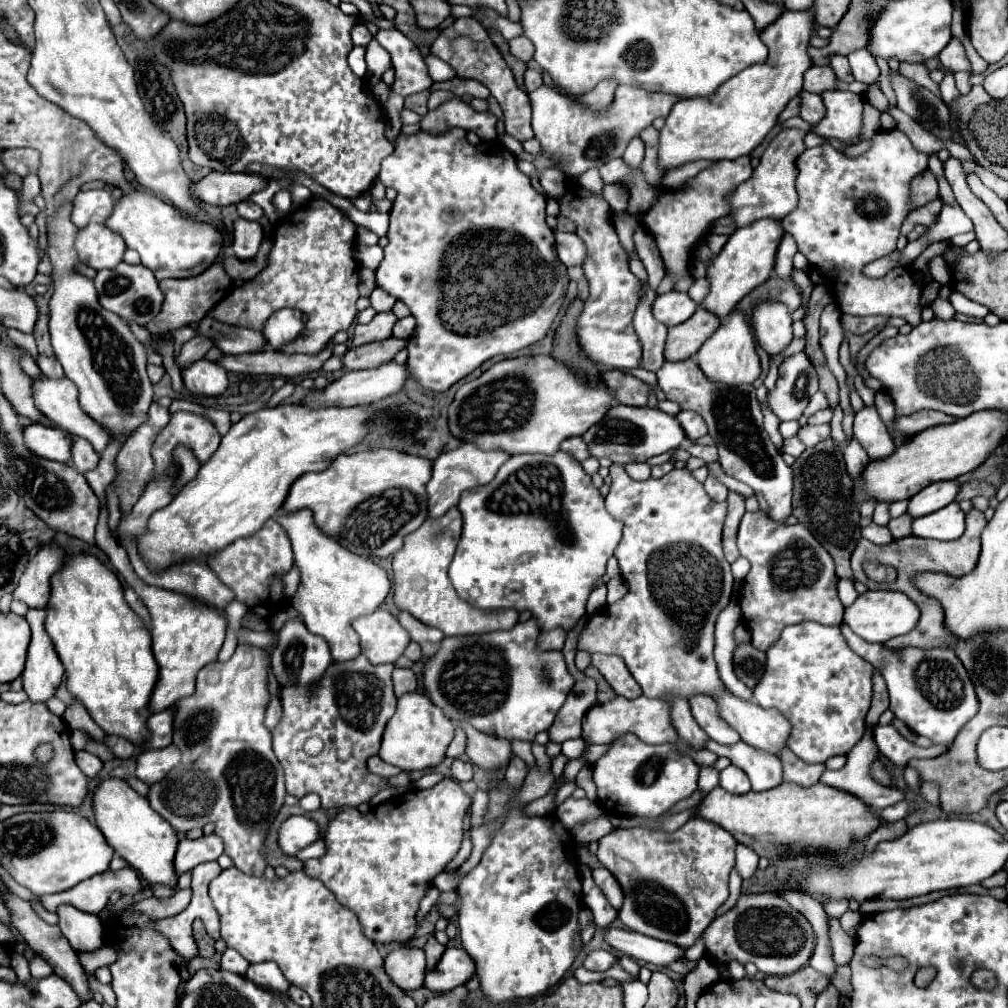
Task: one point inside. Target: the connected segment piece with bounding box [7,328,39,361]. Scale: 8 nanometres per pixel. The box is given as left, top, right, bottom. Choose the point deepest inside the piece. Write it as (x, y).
(27, 341)

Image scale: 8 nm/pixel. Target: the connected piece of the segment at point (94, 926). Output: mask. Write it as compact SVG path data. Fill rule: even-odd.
M61 905L57 915L61 933L67 937L75 951L93 953L103 947L103 923L97 915L81 913L71 905Z

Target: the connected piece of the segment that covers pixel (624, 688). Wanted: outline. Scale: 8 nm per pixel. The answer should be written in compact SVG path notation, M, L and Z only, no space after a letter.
M595 653L591 657L591 663L601 671L601 675L609 681L609 685L613 687L613 691L617 695L623 695L627 699L637 699L639 695L643 695L639 683L633 679L633 675L629 673L629 669L621 657Z

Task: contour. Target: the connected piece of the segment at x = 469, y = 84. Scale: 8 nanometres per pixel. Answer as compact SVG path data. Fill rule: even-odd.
M461 77L443 81L443 83L433 83L431 89L447 89L447 91L455 93L457 97L461 97L461 95L471 95L471 97L481 97L481 99L489 97L489 89L483 83L479 83L475 79L461 79Z

